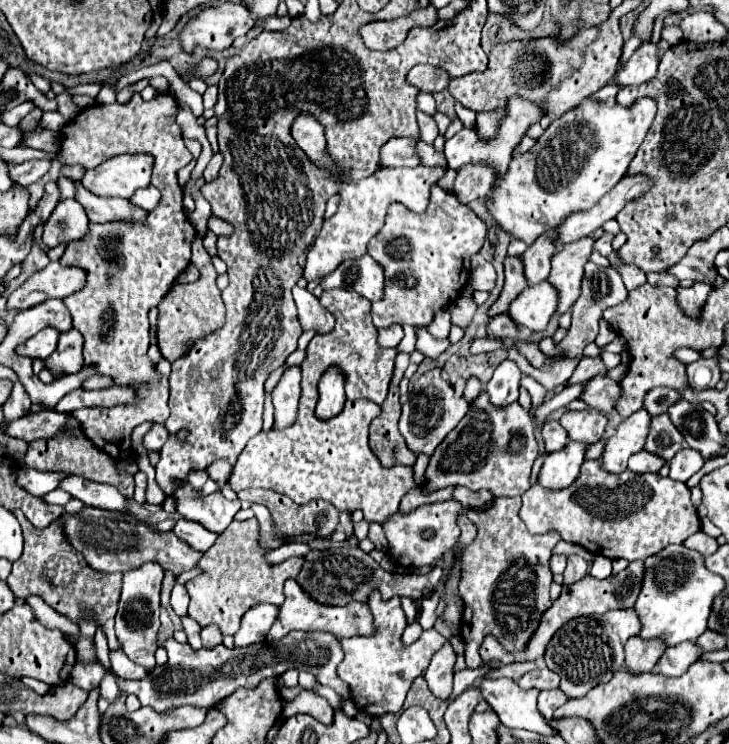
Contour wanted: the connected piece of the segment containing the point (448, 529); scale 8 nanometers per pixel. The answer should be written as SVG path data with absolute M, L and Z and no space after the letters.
M447 500L447 502L439 502L439 504L425 504L425 506L409 512L407 516L403 516L403 514L391 516L383 524L385 536L389 540L389 554L401 566L421 568L421 566L429 566L429 564L437 562L459 540L459 534L461 534L459 524L457 524L459 514L463 514L463 506L455 500Z

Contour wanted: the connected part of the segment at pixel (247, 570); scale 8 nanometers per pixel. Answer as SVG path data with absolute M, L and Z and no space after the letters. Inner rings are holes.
M257 518L245 522L233 520L211 546L211 550L207 550L199 560L197 568L201 568L201 574L185 584L191 596L191 618L195 618L201 626L217 624L223 634L235 634L243 614L251 606L259 602L283 604L283 584L287 578L297 578L305 556L289 558L281 564L269 564L265 558L269 552L271 548L263 548L259 544Z

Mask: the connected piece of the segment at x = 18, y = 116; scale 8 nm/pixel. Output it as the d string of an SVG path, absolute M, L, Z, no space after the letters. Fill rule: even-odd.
M23 102L23 104L19 104L17 108L7 110L3 122L5 122L7 126L19 126L19 122L21 122L21 120L23 120L23 118L33 110L33 108L35 108L33 102Z

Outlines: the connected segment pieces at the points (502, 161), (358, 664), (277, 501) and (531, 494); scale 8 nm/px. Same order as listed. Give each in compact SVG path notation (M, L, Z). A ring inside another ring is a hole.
M511 98L511 102L507 102L507 106L505 106L505 116L501 116L499 128L497 128L493 138L481 138L475 128L463 128L451 140L445 142L447 166L453 168L453 170L459 170L463 164L471 164L473 162L473 164L481 164L481 166L491 168L493 174L495 174L495 180L501 178L507 172L507 166L511 162L511 156L513 156L513 150L523 140L523 136L527 134L529 126L539 122L545 114L547 112L543 110L543 102L527 102L527 98Z
M375 590L375 594L369 598L369 608L375 618L377 634L343 638L343 662L339 664L337 674L353 688L353 700L361 712L381 716L385 712L401 710L411 682L427 670L431 656L443 646L445 638L435 628L431 628L425 630L415 644L403 646L401 634L407 626L407 616L401 608L401 598L389 598L383 602L383 598L379 598L379 590Z
M262 488L244 489L238 492L237 496L242 501L265 504L271 510L273 520L277 524L275 532L283 534L283 536L295 536L295 534L307 534L307 532L317 534L317 536L329 536L331 532L335 532L335 528L339 524L339 510L335 510L335 506L331 502L325 502L325 500L315 500L315 502L309 502L305 506L299 506L299 504L291 502L285 494Z
M601 458L585 460L579 478L567 490L549 492L543 490L543 486L533 484L523 494L521 506L521 518L527 524L529 532L543 534L547 530L557 530L563 540L579 544L593 554L603 554L611 560L625 558L633 562L645 560L647 556L657 554L669 544L683 544L691 534L695 534L701 528L697 510L691 502L691 494L685 482L675 482L659 474L635 474L629 468L623 470L623 474L607 474L607 470L603 470L601 466Z

